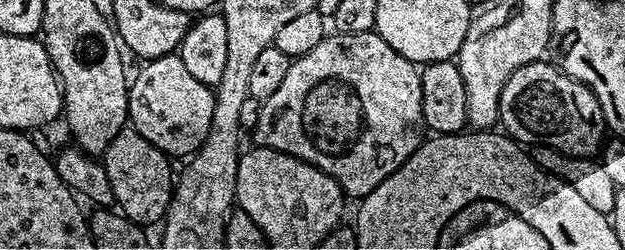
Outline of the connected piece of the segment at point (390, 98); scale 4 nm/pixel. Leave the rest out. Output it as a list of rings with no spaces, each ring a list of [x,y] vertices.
[[[374,30],[362,32],[361,34],[340,32],[338,34],[324,35],[323,40],[317,42],[317,46],[313,46],[313,50],[309,50],[309,54],[292,59],[289,71],[285,73],[285,78],[281,81],[279,89],[273,94],[269,94],[269,98],[260,103],[257,126],[253,129],[254,143],[264,148],[272,148],[278,152],[295,156],[299,160],[304,160],[307,164],[321,169],[325,175],[339,183],[340,188],[348,197],[362,198],[368,196],[370,192],[377,190],[377,186],[381,186],[381,182],[388,180],[418,150],[419,145],[424,143],[425,135],[423,136],[423,132],[425,133],[425,125],[423,111],[421,110],[419,74],[420,69],[416,65],[406,60],[401,54],[397,54],[397,50],[393,50],[393,46],[389,46],[389,42],[381,39],[378,32]]]

